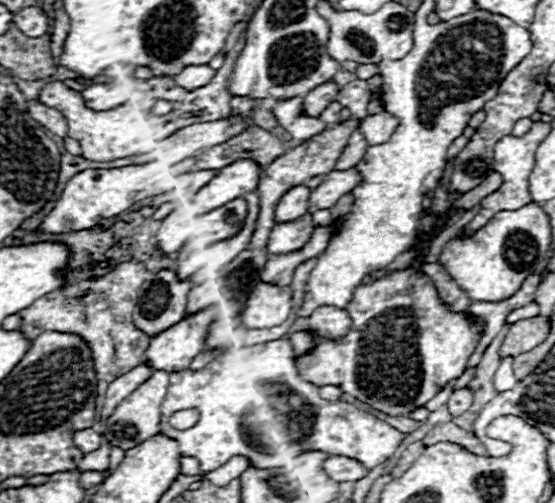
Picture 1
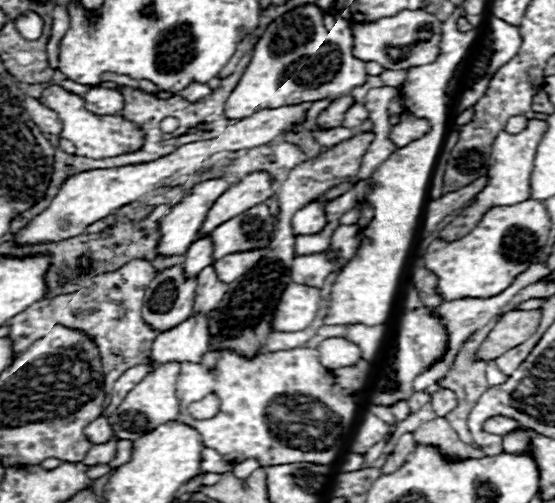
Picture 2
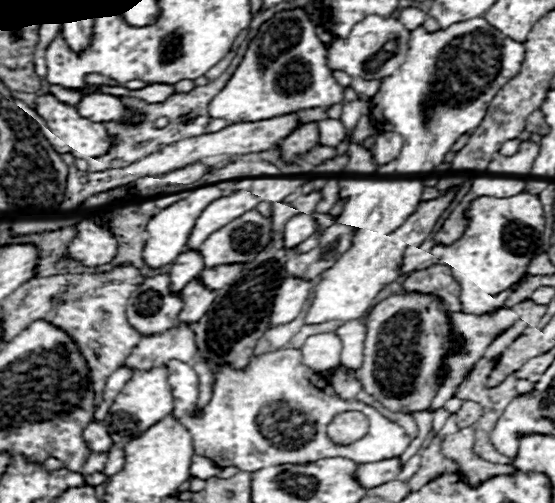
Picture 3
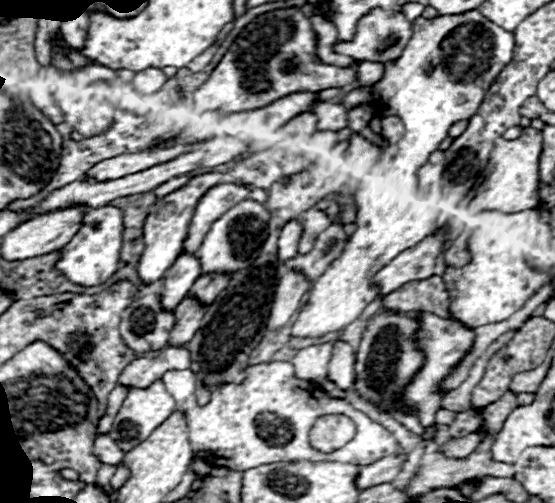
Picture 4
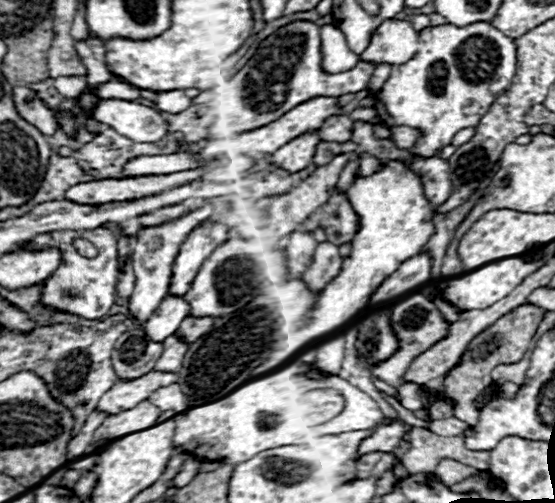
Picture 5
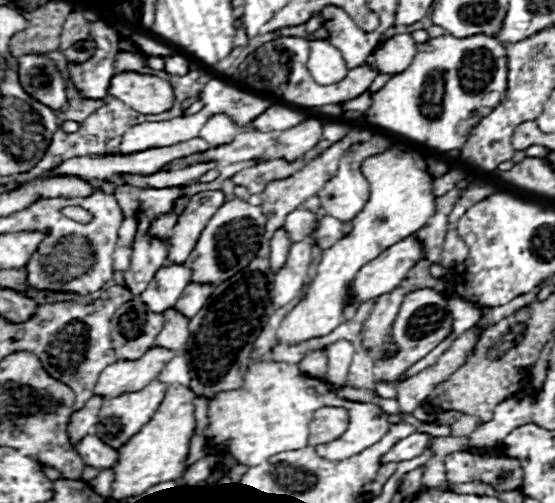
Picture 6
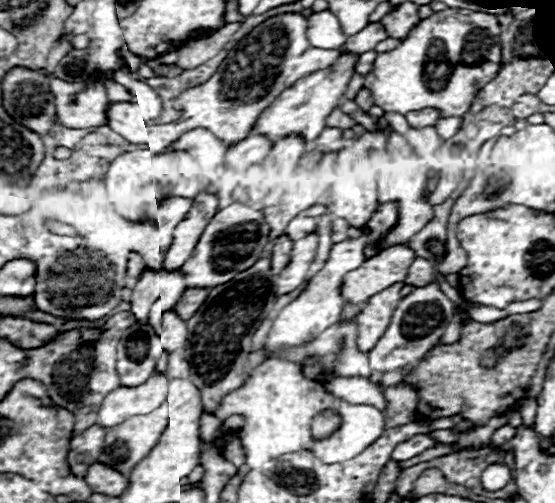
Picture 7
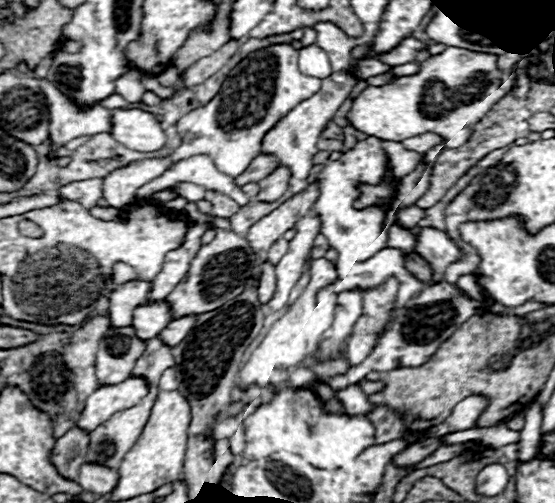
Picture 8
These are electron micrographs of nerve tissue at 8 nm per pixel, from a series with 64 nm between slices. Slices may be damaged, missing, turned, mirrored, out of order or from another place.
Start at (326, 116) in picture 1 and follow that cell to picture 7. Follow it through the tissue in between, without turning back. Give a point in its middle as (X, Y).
(341, 119)

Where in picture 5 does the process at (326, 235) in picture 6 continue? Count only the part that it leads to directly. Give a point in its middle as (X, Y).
(328, 264)

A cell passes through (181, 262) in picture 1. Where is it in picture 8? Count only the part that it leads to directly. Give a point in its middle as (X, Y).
(152, 317)

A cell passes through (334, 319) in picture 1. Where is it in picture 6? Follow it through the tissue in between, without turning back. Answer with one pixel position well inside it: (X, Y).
(340, 354)

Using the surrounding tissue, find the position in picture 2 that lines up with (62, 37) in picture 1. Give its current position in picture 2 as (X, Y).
(60, 38)

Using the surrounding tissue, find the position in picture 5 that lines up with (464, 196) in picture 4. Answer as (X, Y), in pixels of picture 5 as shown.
(477, 195)

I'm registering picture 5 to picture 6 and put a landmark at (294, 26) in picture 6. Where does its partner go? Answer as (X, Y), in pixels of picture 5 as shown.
(304, 16)

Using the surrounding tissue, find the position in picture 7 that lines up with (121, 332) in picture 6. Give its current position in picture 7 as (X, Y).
(130, 351)

